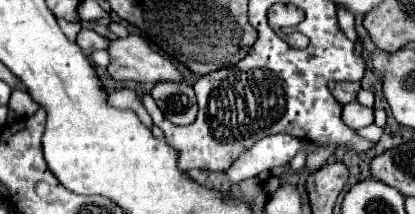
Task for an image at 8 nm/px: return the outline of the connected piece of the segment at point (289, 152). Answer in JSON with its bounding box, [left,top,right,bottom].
[226,134,340,184]

